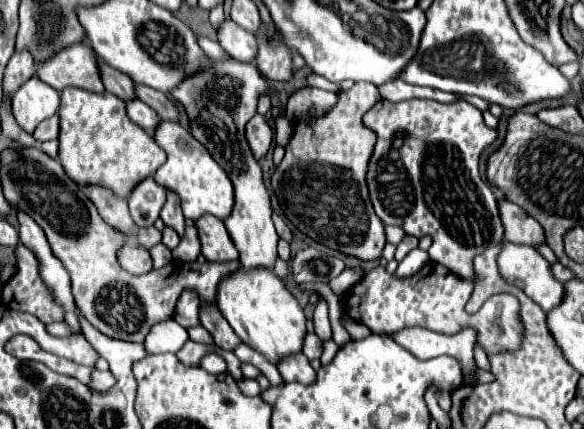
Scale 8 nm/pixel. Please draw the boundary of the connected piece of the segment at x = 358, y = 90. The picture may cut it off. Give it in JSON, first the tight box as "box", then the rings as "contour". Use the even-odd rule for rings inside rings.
{"box":[270,82,386,260],"contour":[[[360,82],[350,90],[342,90],[332,108],[298,120],[286,154],[270,180],[284,214],[300,232],[362,260],[380,258],[386,244],[384,222],[372,208],[366,184],[376,132],[362,122],[364,112],[378,100],[382,100],[378,88],[370,82]]]}

